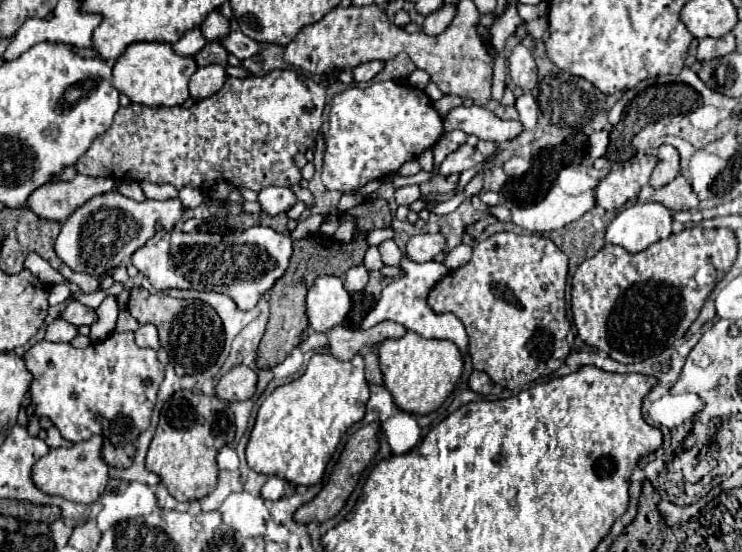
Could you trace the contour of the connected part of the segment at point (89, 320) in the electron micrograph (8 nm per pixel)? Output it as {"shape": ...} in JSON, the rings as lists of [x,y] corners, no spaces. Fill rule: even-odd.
{"shape":[[[71,301],[71,303],[67,305],[67,309],[61,313],[61,317],[67,319],[69,323],[77,325],[77,327],[79,327],[79,325],[93,325],[93,323],[97,321],[95,309],[87,307],[87,305],[79,303],[79,301]]]}

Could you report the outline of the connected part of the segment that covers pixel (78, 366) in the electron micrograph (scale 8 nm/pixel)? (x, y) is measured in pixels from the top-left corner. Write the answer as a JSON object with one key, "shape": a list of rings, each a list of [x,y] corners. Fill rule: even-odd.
{"shape":[[[111,333],[105,341],[91,343],[87,349],[39,341],[23,357],[35,377],[31,399],[37,411],[27,425],[31,435],[37,435],[41,417],[51,419],[61,435],[73,443],[87,441],[93,435],[103,435],[113,445],[133,443],[149,427],[165,367],[153,349],[135,345],[133,333]]]}

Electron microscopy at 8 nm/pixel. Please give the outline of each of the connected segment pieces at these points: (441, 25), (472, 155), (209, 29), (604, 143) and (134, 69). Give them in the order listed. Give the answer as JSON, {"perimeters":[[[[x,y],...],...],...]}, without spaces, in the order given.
{"perimeters":[[[[447,3],[447,5],[443,5],[437,13],[427,15],[421,27],[423,27],[423,31],[427,31],[427,33],[431,33],[431,35],[437,35],[439,31],[445,31],[445,29],[451,25],[455,13],[457,13],[457,5]]],[[[461,145],[455,153],[447,155],[445,161],[439,165],[439,173],[441,175],[451,175],[451,173],[463,173],[475,165],[479,165],[483,161],[483,155],[469,145]]],[[[211,11],[201,25],[201,33],[207,41],[221,41],[229,33],[229,19],[221,11]]],[[[594,132],[589,136],[589,152],[601,157],[605,154],[609,145],[609,132]]],[[[131,43],[113,65],[113,87],[145,107],[177,107],[189,99],[187,83],[195,71],[193,57],[177,55],[169,43]]]]}

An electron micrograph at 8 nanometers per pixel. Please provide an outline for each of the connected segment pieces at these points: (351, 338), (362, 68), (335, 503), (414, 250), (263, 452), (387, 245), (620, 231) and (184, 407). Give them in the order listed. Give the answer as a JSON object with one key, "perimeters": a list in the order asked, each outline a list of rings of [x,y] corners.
{"perimeters":[[[[383,321],[367,331],[363,329],[354,329],[352,327],[337,325],[333,327],[327,337],[329,337],[329,349],[331,353],[341,359],[341,361],[349,361],[353,359],[363,347],[371,347],[377,345],[385,339],[399,339],[407,333],[405,327],[401,327],[395,321]]],[[[367,61],[367,63],[363,63],[363,65],[357,65],[357,67],[353,69],[353,81],[355,81],[355,83],[371,81],[381,69],[383,69],[383,63],[381,63],[381,61]]],[[[375,421],[375,423],[363,425],[361,429],[357,429],[357,431],[349,437],[349,441],[347,441],[347,445],[345,445],[345,449],[343,449],[343,453],[341,453],[341,457],[339,457],[339,461],[337,461],[337,465],[335,465],[335,469],[333,469],[333,473],[331,473],[331,477],[329,477],[329,481],[325,483],[323,491],[321,491],[311,503],[303,505],[303,507],[295,513],[295,519],[297,519],[299,523],[311,523],[311,521],[323,523],[323,521],[329,521],[331,517],[335,517],[335,515],[345,507],[345,501],[349,499],[349,495],[353,493],[357,481],[361,479],[361,473],[365,471],[365,467],[371,463],[371,459],[373,459],[375,453],[379,451],[379,439],[377,439],[379,429],[381,429],[381,423]]],[[[423,233],[415,235],[407,245],[407,257],[415,263],[433,261],[437,253],[445,249],[445,235],[441,233]]],[[[313,355],[299,379],[277,387],[263,401],[247,443],[249,467],[263,475],[281,477],[293,485],[311,487],[319,483],[341,435],[365,417],[367,399],[369,383],[365,381],[361,363],[329,361],[325,365],[325,361],[317,361],[317,355]]],[[[393,239],[383,241],[383,243],[379,245],[379,251],[381,251],[381,257],[383,257],[383,263],[385,263],[385,265],[399,267],[399,261],[401,261],[401,255],[403,255],[403,253],[399,251],[399,247],[395,245]]],[[[635,203],[625,207],[607,227],[605,239],[625,247],[629,253],[645,251],[649,245],[667,239],[673,227],[673,213],[661,203]]],[[[177,391],[161,409],[159,425],[147,453],[147,469],[157,473],[177,501],[197,501],[217,487],[217,451],[231,443],[235,427],[225,401],[203,393]]]]}

